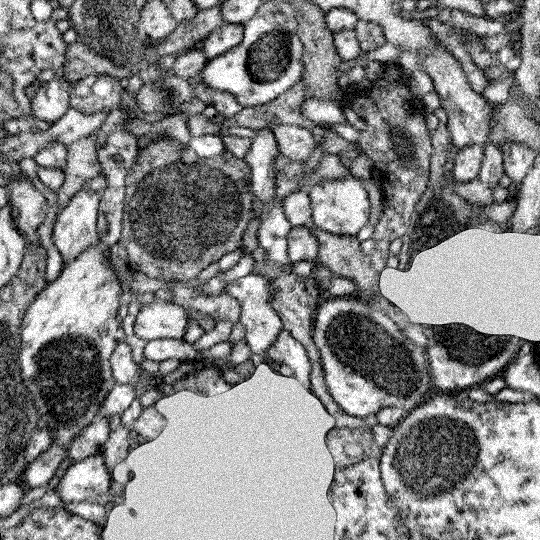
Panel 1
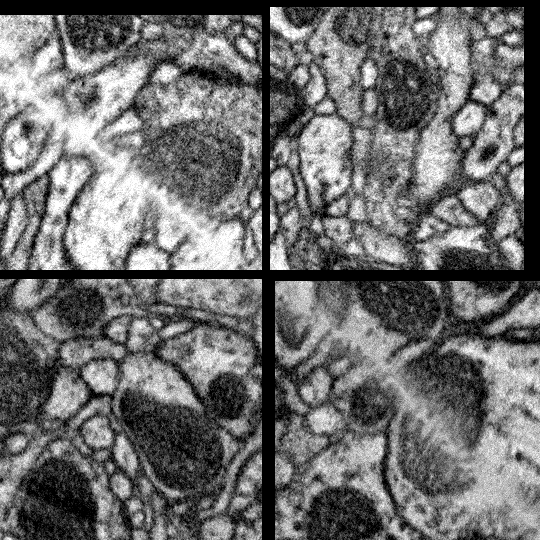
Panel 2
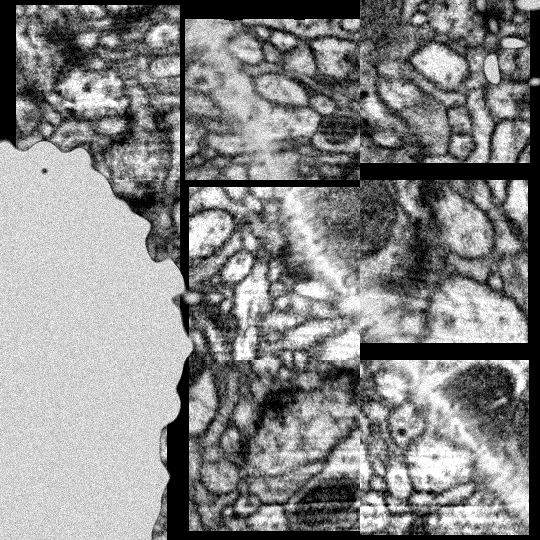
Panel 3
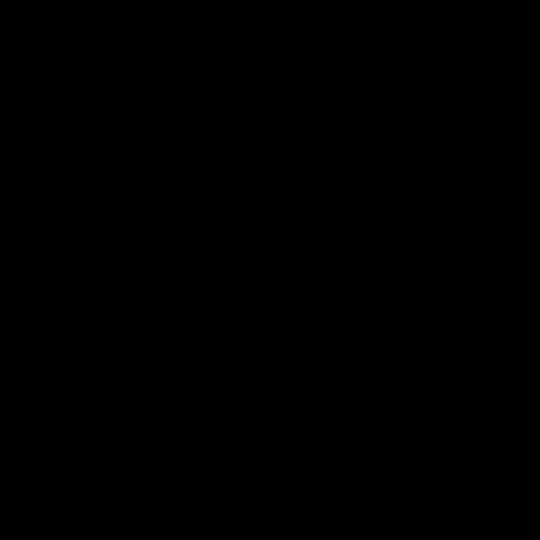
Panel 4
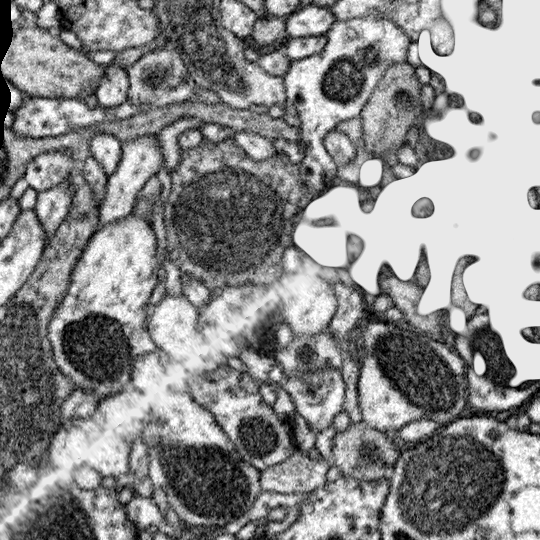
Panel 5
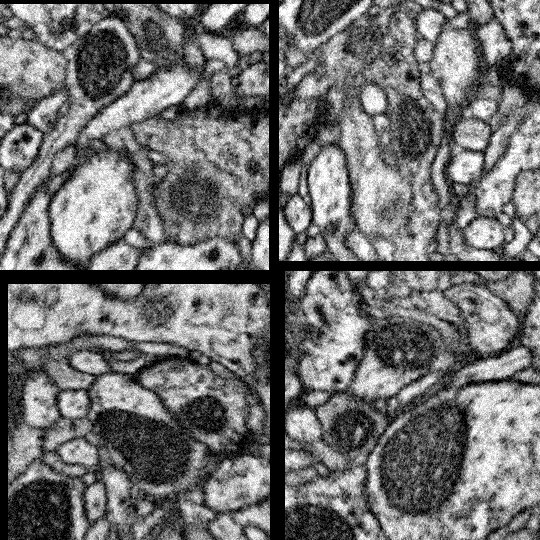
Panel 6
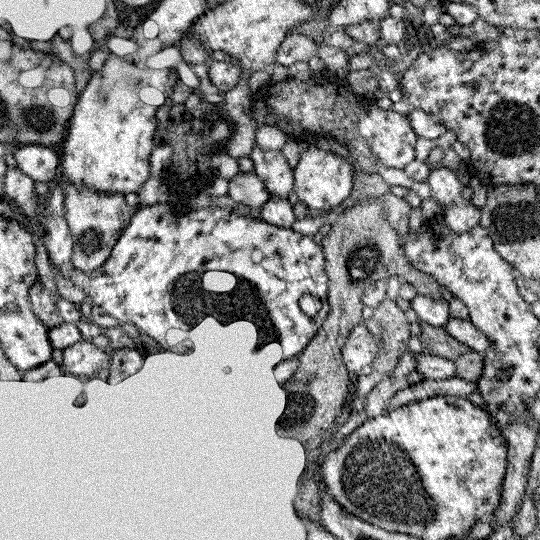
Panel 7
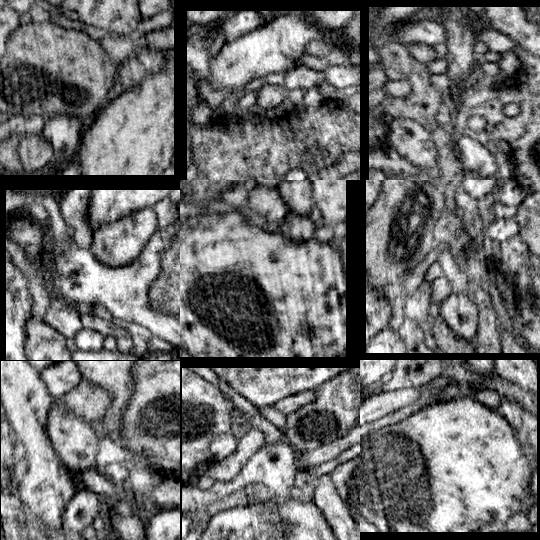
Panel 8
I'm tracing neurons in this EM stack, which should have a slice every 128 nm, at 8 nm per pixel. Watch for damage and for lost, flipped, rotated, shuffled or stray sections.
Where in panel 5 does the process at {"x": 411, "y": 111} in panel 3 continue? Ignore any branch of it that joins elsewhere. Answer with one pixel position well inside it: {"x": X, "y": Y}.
{"x": 15, "y": 391}

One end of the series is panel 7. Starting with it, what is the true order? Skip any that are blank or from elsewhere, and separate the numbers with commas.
7, 8, 6, 2, 5, 1, 3

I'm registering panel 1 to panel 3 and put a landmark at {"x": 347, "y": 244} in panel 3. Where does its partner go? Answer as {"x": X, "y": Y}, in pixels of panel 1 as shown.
{"x": 193, "y": 218}

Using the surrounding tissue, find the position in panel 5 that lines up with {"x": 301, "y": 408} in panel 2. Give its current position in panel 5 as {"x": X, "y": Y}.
{"x": 297, "y": 449}

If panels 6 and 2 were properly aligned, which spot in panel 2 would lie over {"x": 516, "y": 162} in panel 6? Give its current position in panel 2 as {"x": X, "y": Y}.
{"x": 513, "y": 115}

